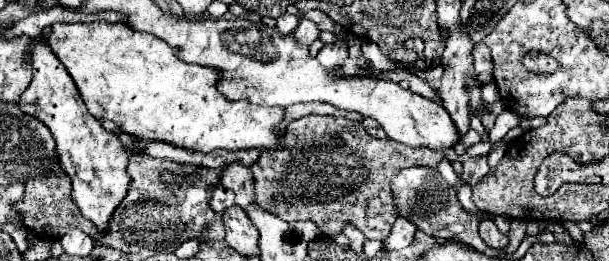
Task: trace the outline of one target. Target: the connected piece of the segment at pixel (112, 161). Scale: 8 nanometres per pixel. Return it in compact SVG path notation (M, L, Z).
M38 40L32 52L32 82L20 96L18 106L24 114L38 118L50 128L56 140L60 166L72 178L72 200L78 204L82 216L92 220L98 230L104 232L110 214L128 192L128 152L118 144L114 132L108 132L94 116L90 116L82 96L78 96L78 88L74 88L74 80L70 80L70 74L62 68L62 62L50 52L44 40Z

